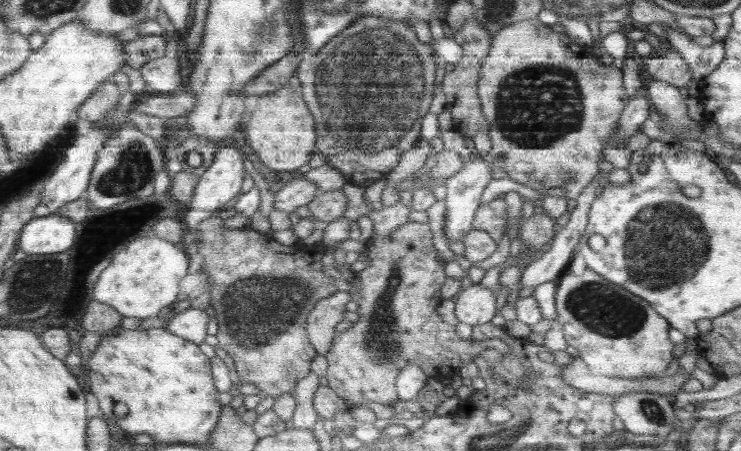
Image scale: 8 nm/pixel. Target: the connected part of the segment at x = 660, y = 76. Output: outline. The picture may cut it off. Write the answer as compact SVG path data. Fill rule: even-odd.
M674 50L662 52L659 57L654 55L643 60L642 63L651 81L661 81L680 90L687 88L692 81L690 67Z

